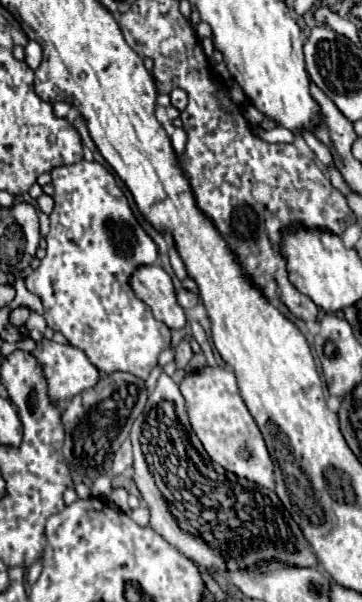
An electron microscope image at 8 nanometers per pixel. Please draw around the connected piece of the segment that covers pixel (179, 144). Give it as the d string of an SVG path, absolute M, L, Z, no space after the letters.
M176 128L176 130L172 132L170 140L172 140L172 146L174 146L176 154L182 156L182 152L184 152L184 148L186 148L186 132L184 132L182 128Z

